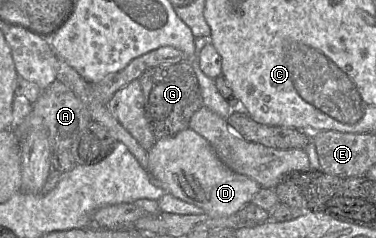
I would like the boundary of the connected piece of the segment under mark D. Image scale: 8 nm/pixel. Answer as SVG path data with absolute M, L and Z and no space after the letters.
M187 128L172 137L157 139L148 151L148 173L153 181L161 186L167 193L202 208L205 214L211 217L228 217L236 215L261 186L253 179L238 174L228 168L217 156L209 142L195 131Z

